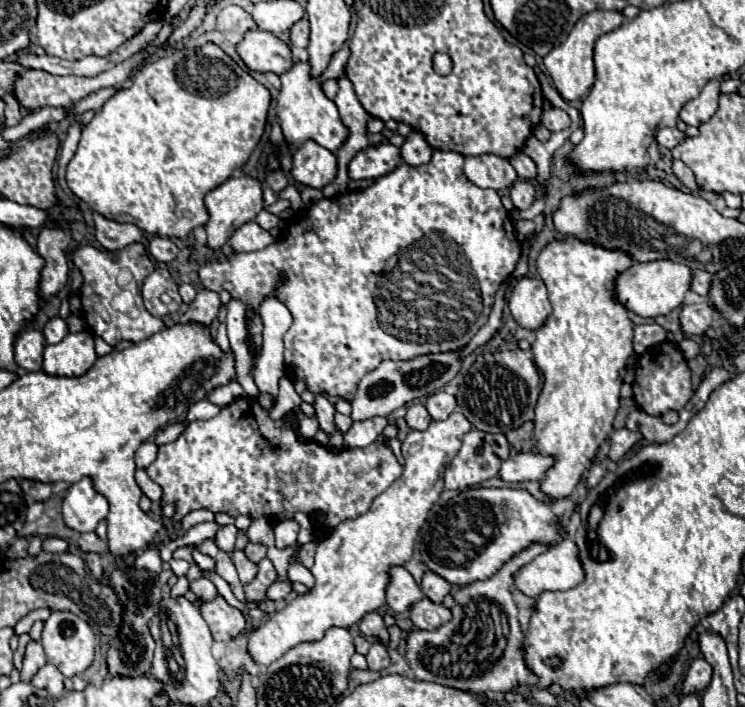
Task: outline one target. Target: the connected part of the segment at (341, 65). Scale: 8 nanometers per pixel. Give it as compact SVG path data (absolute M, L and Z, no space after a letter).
M343 46L343 48L331 58L331 62L329 62L329 66L327 66L327 70L325 70L323 76L343 76L343 74L345 74L345 66L347 66L349 56L351 56L349 48Z

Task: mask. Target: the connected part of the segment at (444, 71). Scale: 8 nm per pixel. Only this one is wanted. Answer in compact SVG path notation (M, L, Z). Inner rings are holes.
M437 52L437 54L433 56L433 68L435 68L435 72L437 72L439 76L447 76L447 74L453 70L453 62L451 62L451 58L449 58L447 54Z

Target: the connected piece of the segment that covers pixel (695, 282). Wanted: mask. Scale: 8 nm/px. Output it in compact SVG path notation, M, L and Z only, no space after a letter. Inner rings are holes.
M693 270L693 278L691 278L691 290L705 296L709 290L709 278L711 274L705 270Z

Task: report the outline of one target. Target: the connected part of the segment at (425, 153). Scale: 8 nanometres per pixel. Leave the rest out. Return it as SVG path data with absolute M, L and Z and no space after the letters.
M413 130L406 137L404 144L401 147L401 156L405 164L409 166L421 166L427 164L431 160L433 148L429 146L429 142L425 140L425 136L417 130Z

